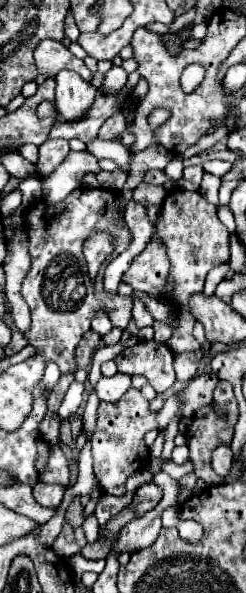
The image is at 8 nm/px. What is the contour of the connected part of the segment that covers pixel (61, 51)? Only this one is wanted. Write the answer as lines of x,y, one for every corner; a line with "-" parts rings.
42,40
38,46
36,46
36,52
34,52
34,60
36,60
36,66
38,74
48,74
50,78
54,78
60,70
74,70
78,72
84,80
90,82
92,78
92,72
86,68
84,60
76,58
62,42
58,40

